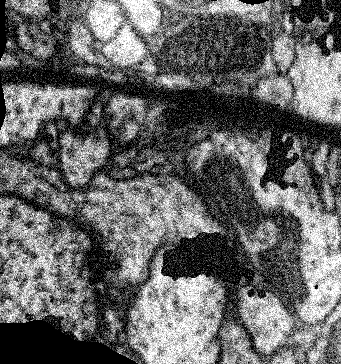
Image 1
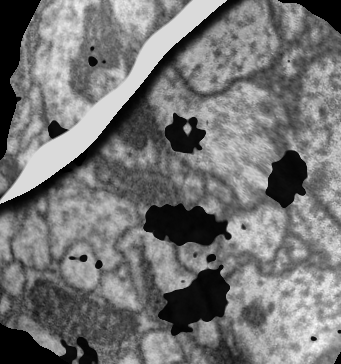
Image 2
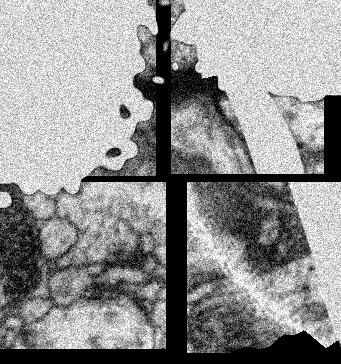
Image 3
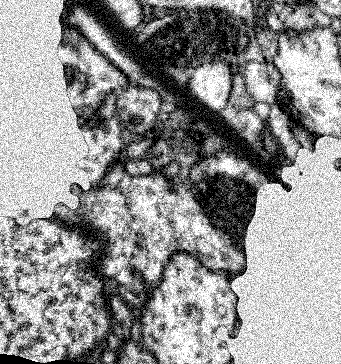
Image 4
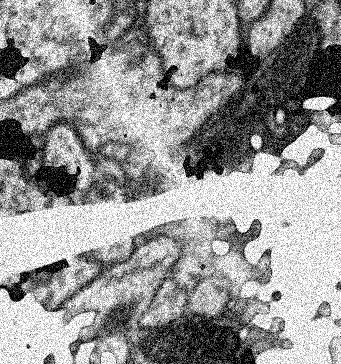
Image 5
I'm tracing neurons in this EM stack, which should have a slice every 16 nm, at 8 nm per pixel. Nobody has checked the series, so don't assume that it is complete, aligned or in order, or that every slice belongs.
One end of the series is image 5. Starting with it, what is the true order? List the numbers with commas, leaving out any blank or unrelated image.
5, 4, 3, 1, 2

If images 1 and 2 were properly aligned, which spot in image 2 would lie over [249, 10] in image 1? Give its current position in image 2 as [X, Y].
[38, 334]

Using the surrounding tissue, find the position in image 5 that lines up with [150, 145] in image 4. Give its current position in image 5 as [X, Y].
[124, 172]

